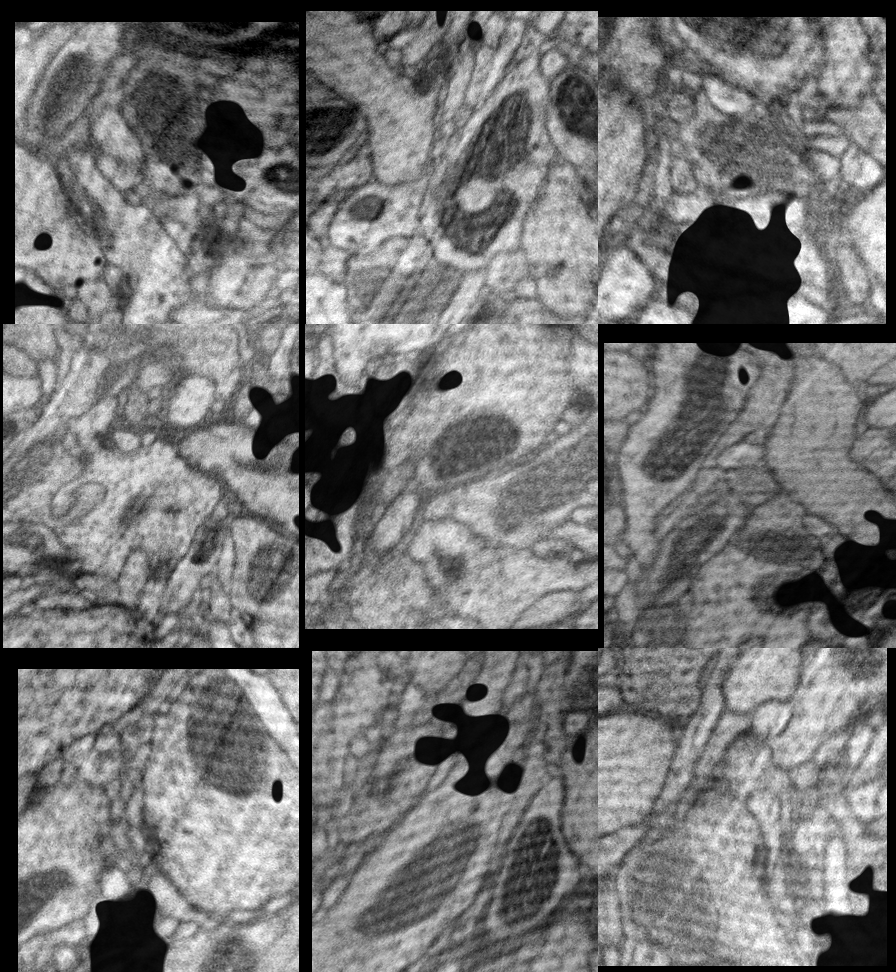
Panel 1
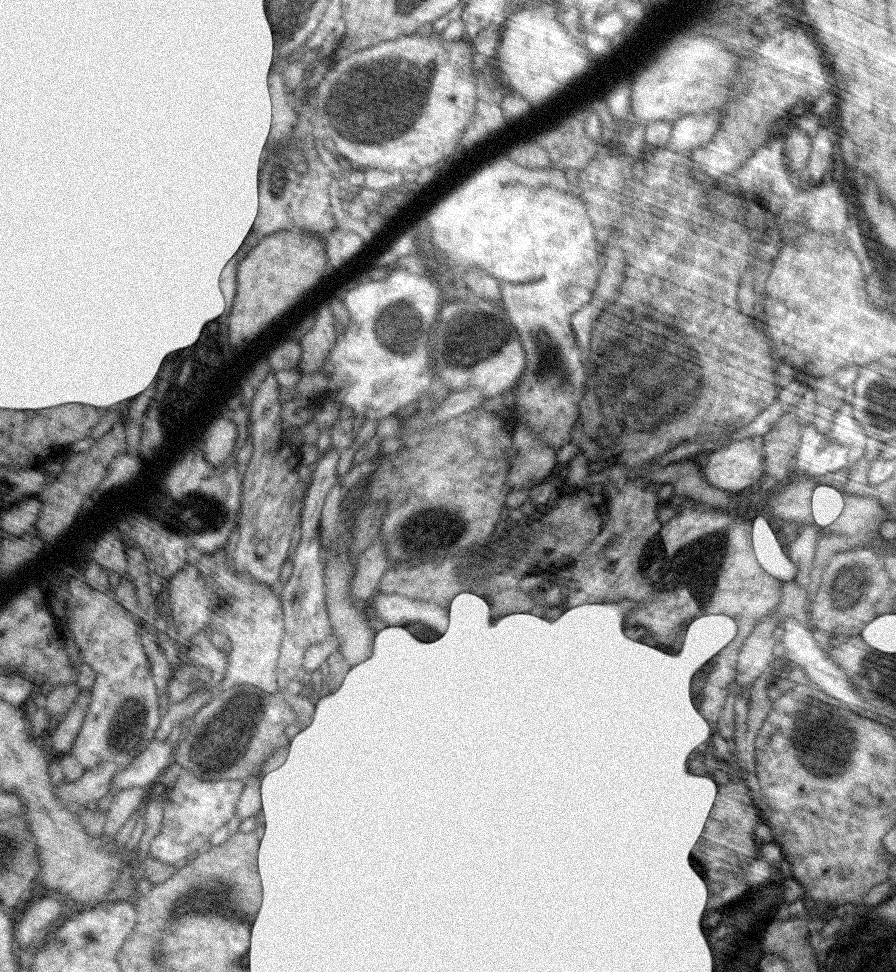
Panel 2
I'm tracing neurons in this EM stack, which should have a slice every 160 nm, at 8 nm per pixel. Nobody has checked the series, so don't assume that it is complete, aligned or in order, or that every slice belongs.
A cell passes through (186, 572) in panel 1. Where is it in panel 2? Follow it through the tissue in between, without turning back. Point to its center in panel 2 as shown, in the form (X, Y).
(755, 654)

